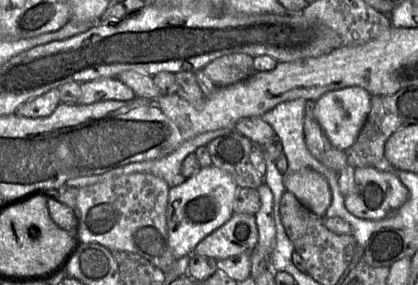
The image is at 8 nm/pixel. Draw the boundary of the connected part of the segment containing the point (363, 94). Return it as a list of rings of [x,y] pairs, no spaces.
[[[350,86],[328,91],[311,102],[316,120],[335,148],[345,151],[355,142],[370,111],[371,96],[362,87]]]

